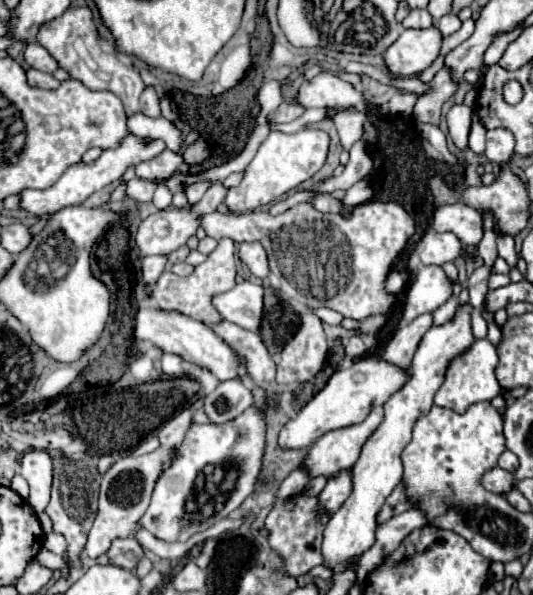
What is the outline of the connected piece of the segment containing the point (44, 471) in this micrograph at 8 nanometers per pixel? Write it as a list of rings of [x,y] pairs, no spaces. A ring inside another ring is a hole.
[[[30,450],[22,456],[20,474],[30,486],[28,504],[34,508],[36,514],[42,514],[50,500],[50,486],[52,486],[52,458],[48,452]]]

